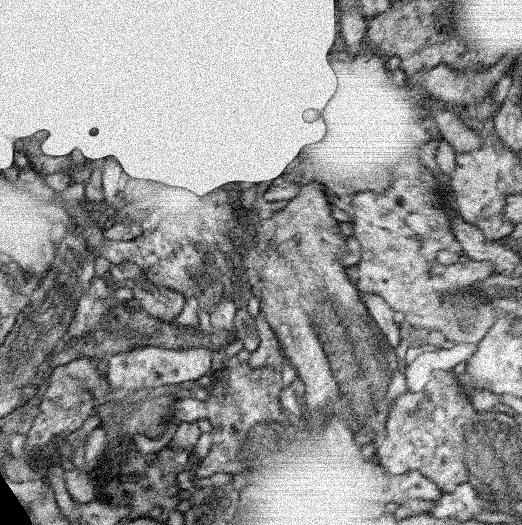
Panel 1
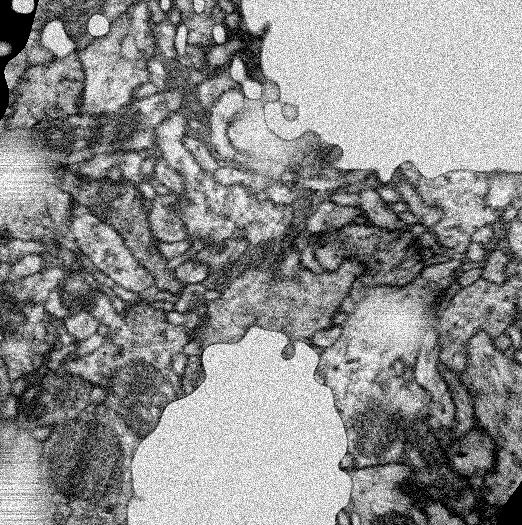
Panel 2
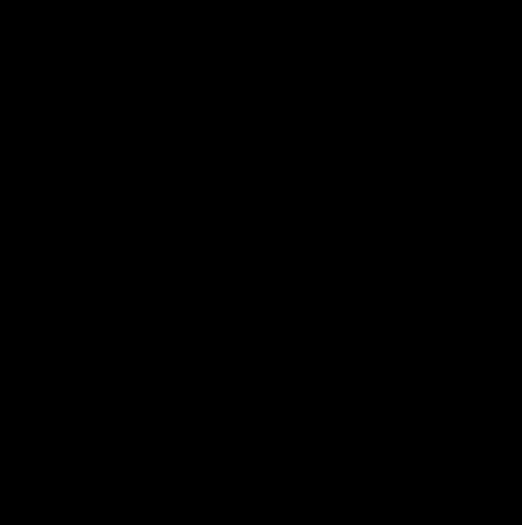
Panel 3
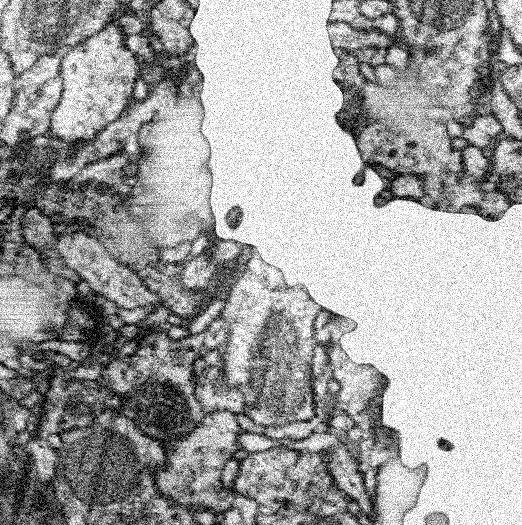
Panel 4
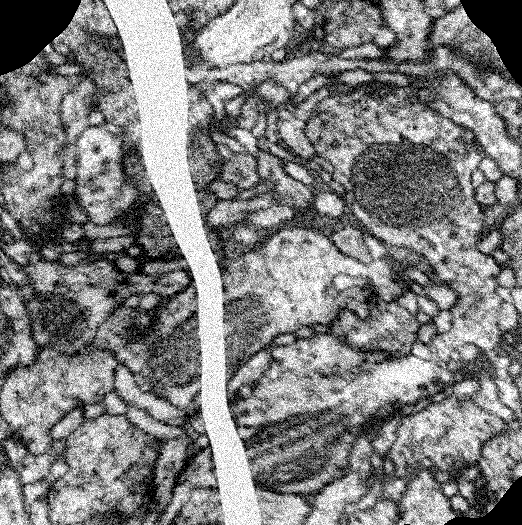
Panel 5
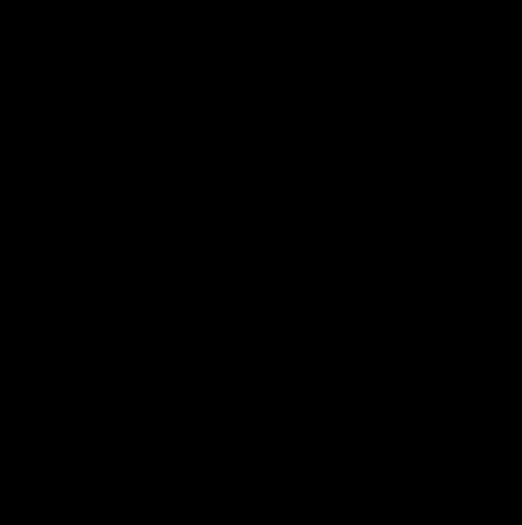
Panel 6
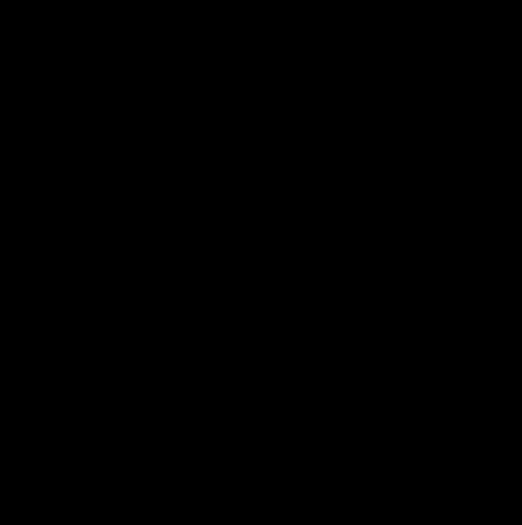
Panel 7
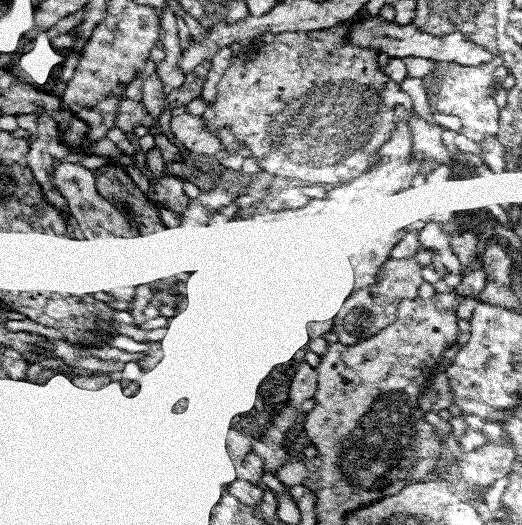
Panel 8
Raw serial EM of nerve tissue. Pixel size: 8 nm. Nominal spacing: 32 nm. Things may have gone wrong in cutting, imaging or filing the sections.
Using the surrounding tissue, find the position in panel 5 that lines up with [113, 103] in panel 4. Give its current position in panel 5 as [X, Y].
[256, 50]

